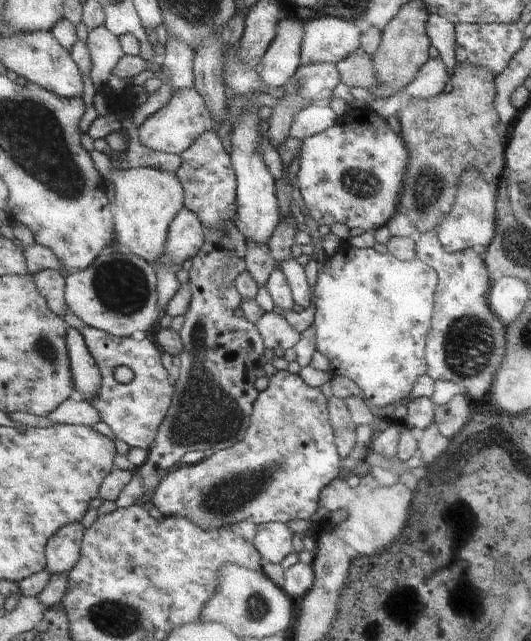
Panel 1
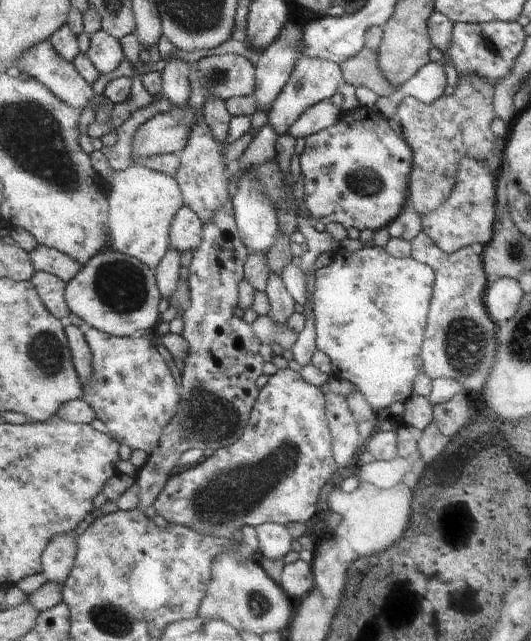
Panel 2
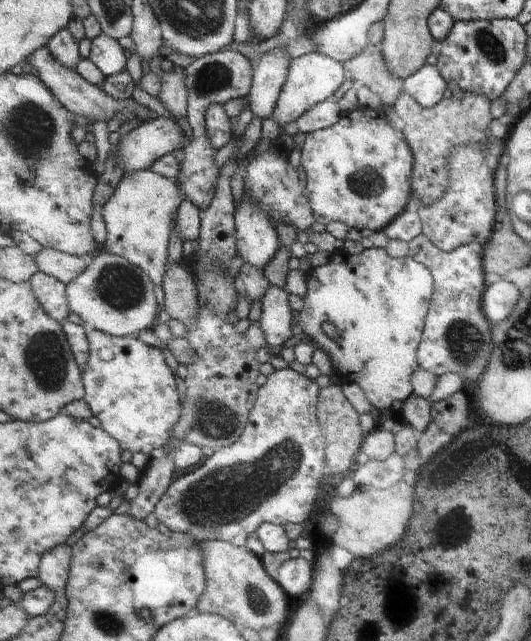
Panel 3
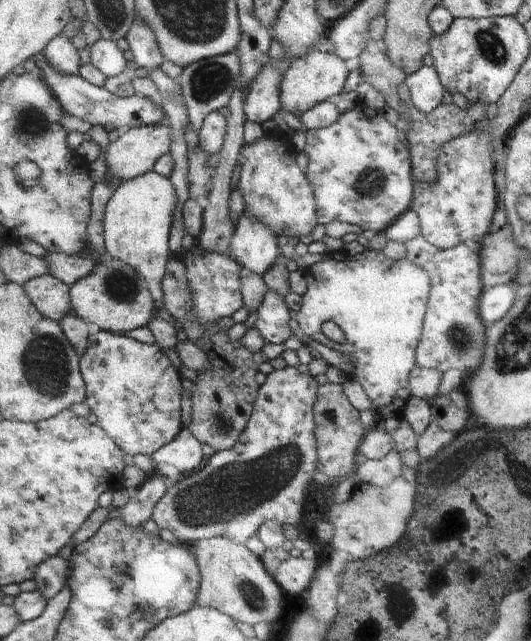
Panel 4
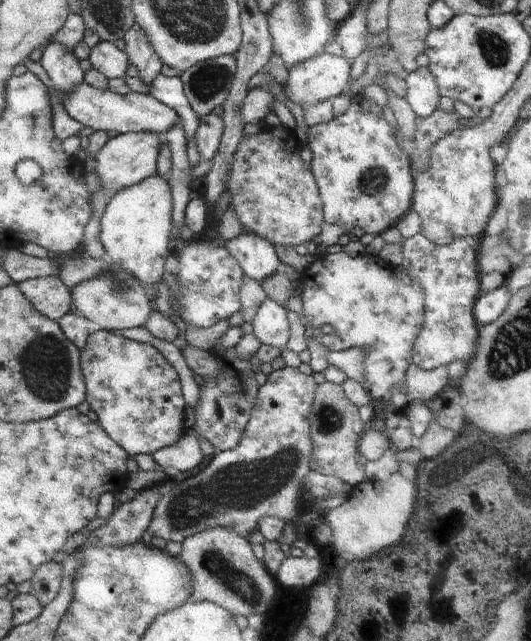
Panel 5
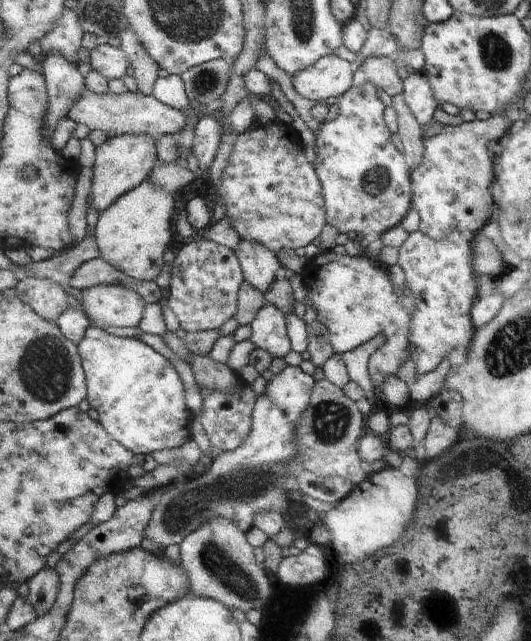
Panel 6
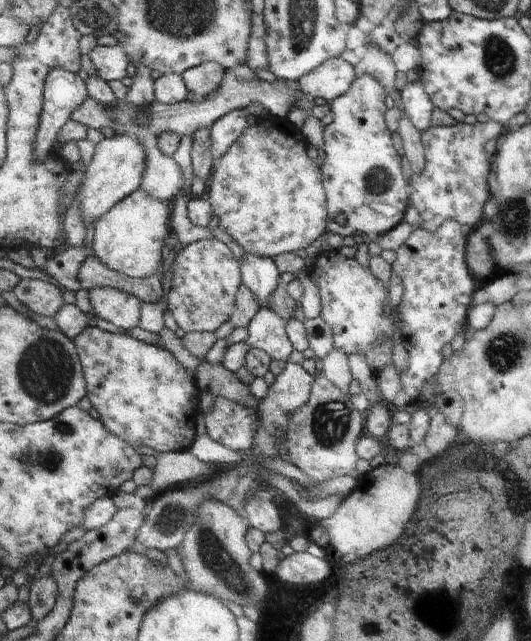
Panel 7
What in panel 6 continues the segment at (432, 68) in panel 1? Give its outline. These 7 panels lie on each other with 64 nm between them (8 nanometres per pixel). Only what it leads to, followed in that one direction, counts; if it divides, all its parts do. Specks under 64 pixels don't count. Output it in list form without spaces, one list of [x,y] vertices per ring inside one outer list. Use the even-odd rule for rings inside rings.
[[[419,70],[408,74],[404,80],[404,88],[402,95],[419,124],[421,126],[429,124],[433,120],[433,112],[439,109],[440,106],[427,74]]]

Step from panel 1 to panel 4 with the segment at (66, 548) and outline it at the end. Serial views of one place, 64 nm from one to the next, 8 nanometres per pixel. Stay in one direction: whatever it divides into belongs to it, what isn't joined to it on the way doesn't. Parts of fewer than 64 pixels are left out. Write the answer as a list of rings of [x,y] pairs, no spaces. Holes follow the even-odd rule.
[[[60,554],[41,562],[34,578],[36,590],[40,591],[47,600],[55,598],[68,585],[71,575],[70,560],[63,559]]]

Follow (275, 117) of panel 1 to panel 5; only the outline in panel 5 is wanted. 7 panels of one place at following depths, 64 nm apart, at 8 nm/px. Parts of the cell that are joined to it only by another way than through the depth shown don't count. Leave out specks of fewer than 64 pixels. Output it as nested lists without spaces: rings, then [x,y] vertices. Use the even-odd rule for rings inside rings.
[[[329,53],[317,54],[315,58],[301,62],[289,70],[289,80],[284,85],[286,97],[300,106],[312,106],[315,103],[333,99],[351,91],[351,64],[343,56]]]

